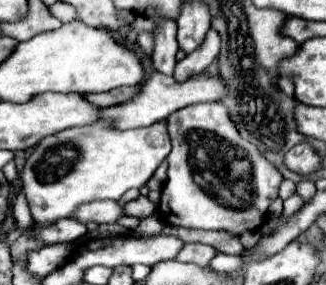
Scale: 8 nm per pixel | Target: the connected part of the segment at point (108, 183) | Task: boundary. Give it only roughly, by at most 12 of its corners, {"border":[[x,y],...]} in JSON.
{"border":[[165,121],[41,139],[19,173],[41,229],[119,201],[169,151]]}

